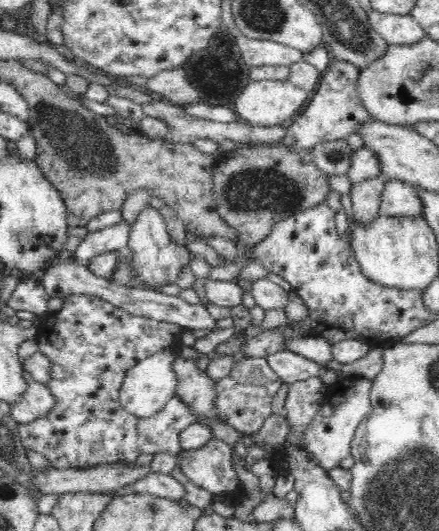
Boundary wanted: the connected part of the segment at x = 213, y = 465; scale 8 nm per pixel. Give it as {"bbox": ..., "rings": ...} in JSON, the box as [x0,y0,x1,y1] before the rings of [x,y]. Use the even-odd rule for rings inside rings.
{"bbox":[178,438,244,502],"rings":[[[212,438],[200,449],[184,449],[178,455],[181,471],[189,481],[215,495],[222,493],[239,502],[244,494],[232,466],[228,443]]]}

